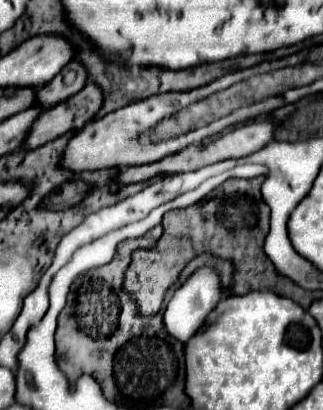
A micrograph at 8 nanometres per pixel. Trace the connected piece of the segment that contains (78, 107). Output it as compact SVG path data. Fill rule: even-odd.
M89 82L81 92L55 104L37 118L25 142L25 148L39 148L65 132L81 130L81 126L89 122L101 106L103 106L103 90L99 90L95 82Z

